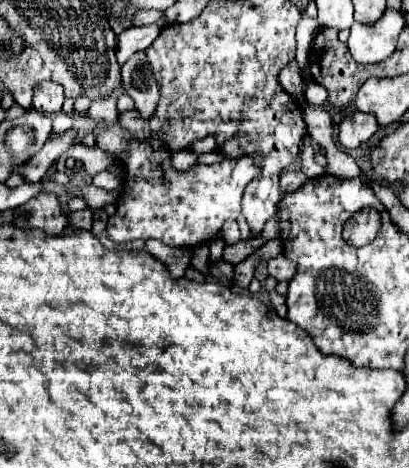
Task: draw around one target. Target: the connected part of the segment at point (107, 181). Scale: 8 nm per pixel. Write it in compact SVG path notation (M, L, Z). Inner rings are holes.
M109 171L95 175L95 177L93 177L93 185L95 185L95 187L101 187L101 189L107 189L107 191L115 191L115 189L121 187L117 175L115 175L115 173L109 173Z

